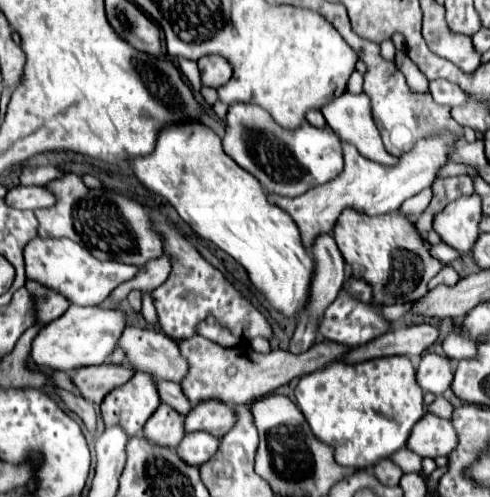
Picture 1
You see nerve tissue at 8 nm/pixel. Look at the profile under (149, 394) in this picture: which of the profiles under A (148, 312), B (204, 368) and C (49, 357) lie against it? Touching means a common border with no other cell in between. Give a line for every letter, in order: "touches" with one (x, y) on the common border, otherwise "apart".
A: apart
B: apart
C: apart

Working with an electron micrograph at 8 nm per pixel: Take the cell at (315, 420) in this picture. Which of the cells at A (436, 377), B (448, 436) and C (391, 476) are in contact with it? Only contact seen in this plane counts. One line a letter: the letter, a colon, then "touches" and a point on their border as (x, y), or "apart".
A: touches (417, 382)
B: touches (413, 426)
C: touches (380, 460)

